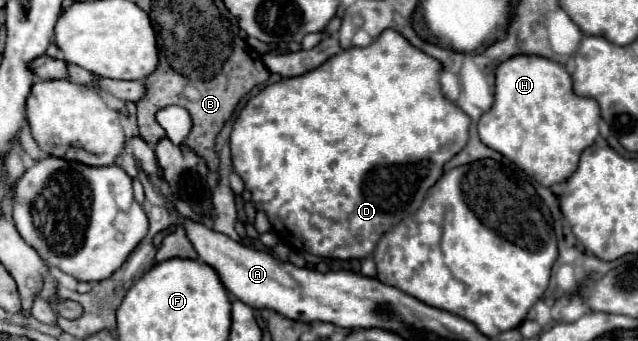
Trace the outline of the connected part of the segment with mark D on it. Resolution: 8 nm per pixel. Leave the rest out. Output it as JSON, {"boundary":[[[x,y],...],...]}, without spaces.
{"boundary":[[[384,30],[370,46],[366,48],[348,48],[324,62],[324,66],[318,66],[316,70],[302,74],[300,78],[286,78],[276,84],[266,86],[258,92],[258,96],[250,98],[250,102],[242,108],[232,136],[230,136],[230,148],[232,148],[232,162],[236,174],[244,180],[246,188],[252,192],[252,200],[256,208],[264,210],[276,236],[288,246],[296,250],[310,252],[322,258],[338,258],[338,260],[364,260],[370,256],[378,244],[378,240],[390,232],[394,226],[398,226],[404,218],[416,214],[426,200],[430,188],[438,182],[442,176],[442,166],[454,158],[466,144],[468,144],[468,128],[470,128],[470,116],[460,110],[452,100],[448,100],[440,90],[440,72],[442,64],[428,56],[426,52],[412,46],[400,32],[396,30]]]}

